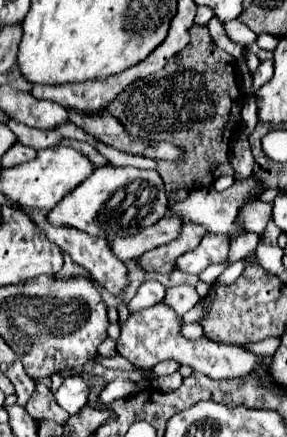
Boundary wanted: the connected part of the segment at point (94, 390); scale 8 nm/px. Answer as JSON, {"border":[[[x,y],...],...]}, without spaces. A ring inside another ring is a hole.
{"border":[[[80,373],[80,377],[84,377],[86,381],[88,381],[88,385],[90,385],[90,395],[88,395],[88,405],[90,407],[94,407],[94,403],[100,403],[100,393],[102,393],[102,389],[106,389],[106,381],[104,379],[100,379],[100,377],[96,377],[96,375],[88,375],[88,373]]]}

